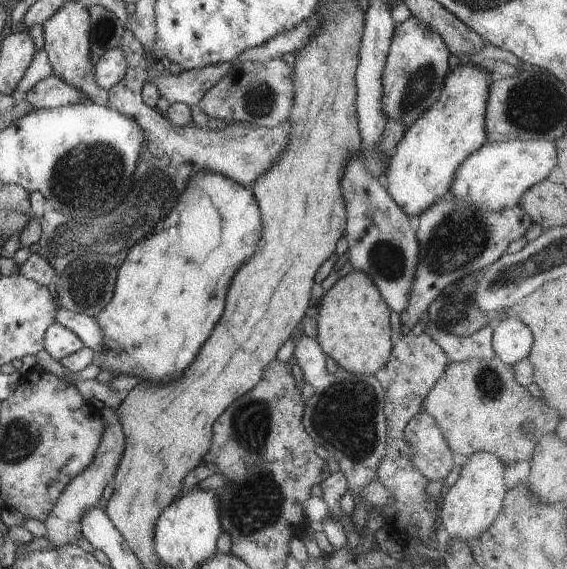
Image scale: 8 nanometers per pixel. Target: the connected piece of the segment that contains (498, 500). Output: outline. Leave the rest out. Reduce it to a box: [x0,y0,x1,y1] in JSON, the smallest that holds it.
[439,451,507,539]

